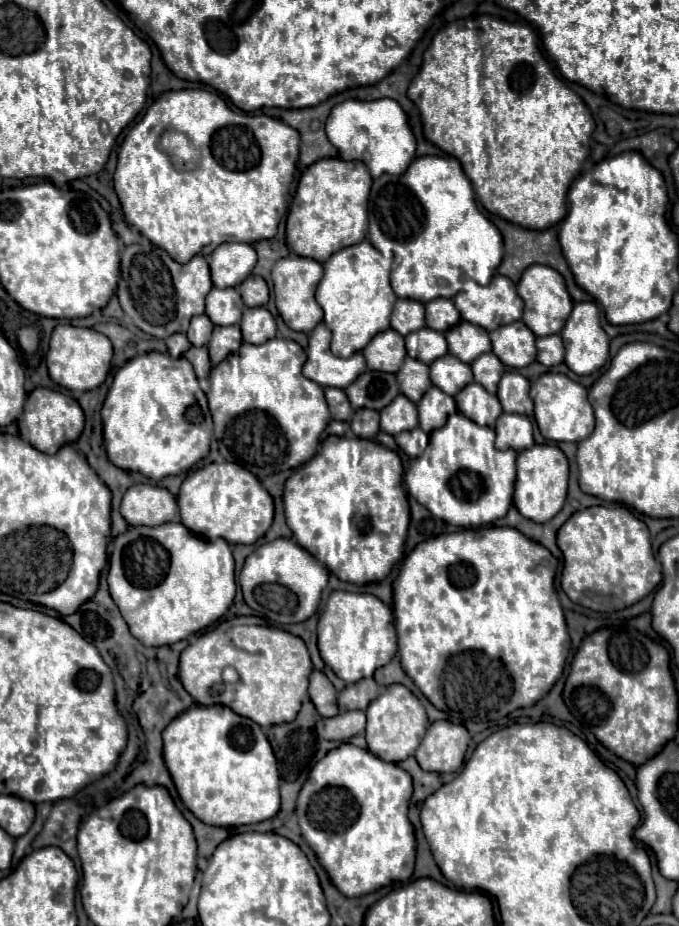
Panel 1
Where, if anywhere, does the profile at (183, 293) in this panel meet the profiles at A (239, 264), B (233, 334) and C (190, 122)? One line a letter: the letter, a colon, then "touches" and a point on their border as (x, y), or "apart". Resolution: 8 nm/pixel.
A: touches (209, 271)
B: apart
C: touches (171, 256)

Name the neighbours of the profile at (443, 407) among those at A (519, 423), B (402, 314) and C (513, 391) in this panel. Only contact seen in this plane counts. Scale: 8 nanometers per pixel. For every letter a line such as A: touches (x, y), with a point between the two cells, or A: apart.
A: apart
B: apart
C: apart

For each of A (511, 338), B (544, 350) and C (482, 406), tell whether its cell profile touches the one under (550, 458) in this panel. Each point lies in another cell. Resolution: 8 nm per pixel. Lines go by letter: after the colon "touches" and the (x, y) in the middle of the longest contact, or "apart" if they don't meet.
A: apart
B: apart
C: apart

